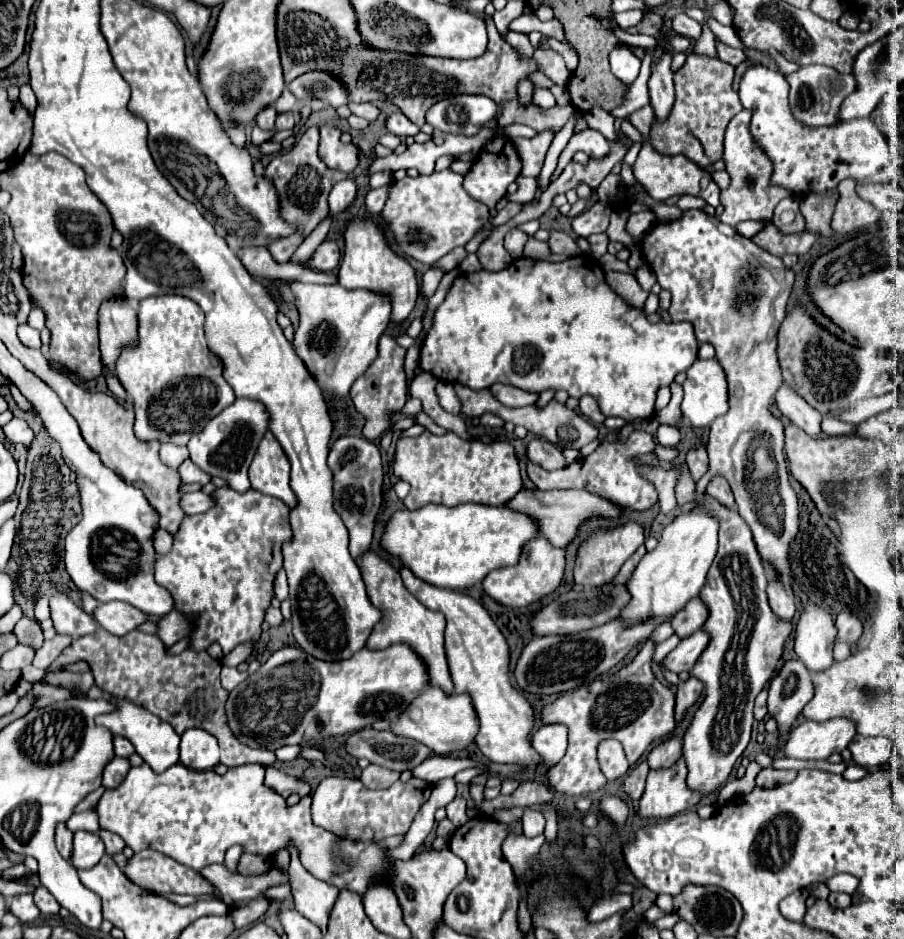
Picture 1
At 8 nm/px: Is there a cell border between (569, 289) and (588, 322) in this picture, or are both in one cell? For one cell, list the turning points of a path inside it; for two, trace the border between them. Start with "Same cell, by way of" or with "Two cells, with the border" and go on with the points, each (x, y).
Same cell, by way of (582, 303)

